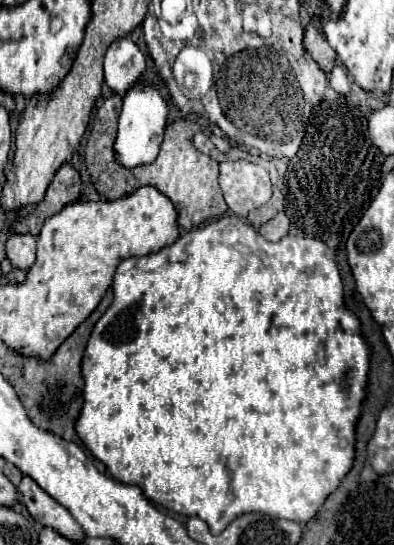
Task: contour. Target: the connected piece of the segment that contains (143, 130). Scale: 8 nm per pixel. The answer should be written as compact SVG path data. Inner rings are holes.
M142 82L134 86L124 96L124 106L118 118L118 130L116 130L116 140L114 140L116 162L120 162L124 168L134 168L134 166L154 162L158 156L162 136L164 136L166 114L168 114L168 106L156 88L142 86Z

